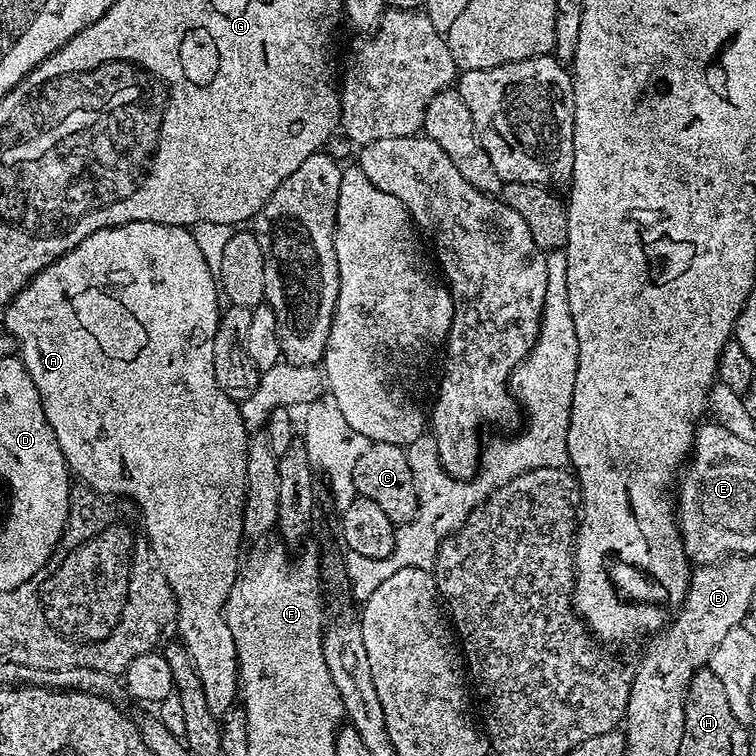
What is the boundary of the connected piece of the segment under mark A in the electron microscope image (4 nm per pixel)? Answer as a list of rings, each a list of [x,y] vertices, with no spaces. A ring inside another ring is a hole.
[[[130,222],[122,226],[114,226],[113,228],[103,228],[94,234],[90,234],[88,238],[82,242],[78,242],[78,246],[74,246],[74,250],[70,250],[66,255],[59,256],[53,264],[46,266],[32,281],[30,281],[24,289],[17,294],[15,298],[9,302],[8,307],[3,309],[2,320],[3,327],[8,329],[9,334],[16,338],[18,345],[18,355],[24,361],[26,370],[30,374],[30,378],[34,378],[34,386],[38,390],[38,394],[42,398],[42,406],[46,418],[50,422],[50,426],[54,430],[54,434],[58,438],[58,446],[62,450],[65,462],[68,463],[68,471],[73,477],[76,476],[81,485],[87,486],[94,492],[99,492],[105,498],[123,498],[125,501],[133,500],[140,507],[140,516],[144,519],[142,523],[142,531],[148,537],[148,544],[152,548],[152,555],[155,563],[162,570],[162,574],[170,590],[176,599],[176,622],[175,631],[180,631],[178,636],[179,643],[184,645],[184,649],[190,654],[190,658],[194,662],[194,670],[198,670],[198,678],[202,682],[202,690],[206,694],[206,706],[210,710],[210,714],[214,714],[218,718],[224,718],[228,713],[233,711],[232,703],[236,700],[236,692],[238,696],[238,685],[240,684],[240,665],[236,658],[236,647],[234,646],[234,634],[230,634],[230,626],[224,617],[224,603],[228,600],[230,590],[234,586],[236,577],[242,567],[242,556],[240,558],[240,540],[245,539],[243,530],[243,510],[245,500],[245,484],[246,484],[246,458],[250,432],[245,428],[243,419],[240,416],[240,405],[237,401],[231,400],[218,386],[218,382],[214,378],[214,334],[216,327],[220,321],[220,313],[222,311],[222,300],[218,295],[218,280],[214,275],[214,268],[210,265],[209,257],[202,254],[202,250],[198,250],[198,242],[194,242],[191,231],[187,227],[179,224],[159,224],[158,222]]]

